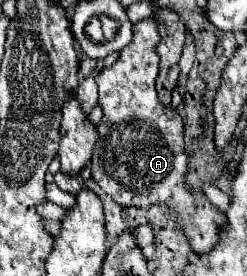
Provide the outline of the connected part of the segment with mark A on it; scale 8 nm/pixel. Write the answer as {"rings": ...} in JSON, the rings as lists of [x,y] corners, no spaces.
{"rings":[[[154,17],[138,21],[132,31],[132,43],[120,51],[118,61],[96,77],[104,117],[98,123],[100,137],[94,145],[92,177],[102,191],[122,207],[146,209],[150,205],[164,205],[190,247],[196,253],[210,251],[214,243],[218,243],[218,231],[226,217],[202,191],[194,191],[186,181],[188,155],[184,151],[184,119],[178,115],[178,109],[158,101],[154,87],[160,63],[154,51],[160,41]]]}

